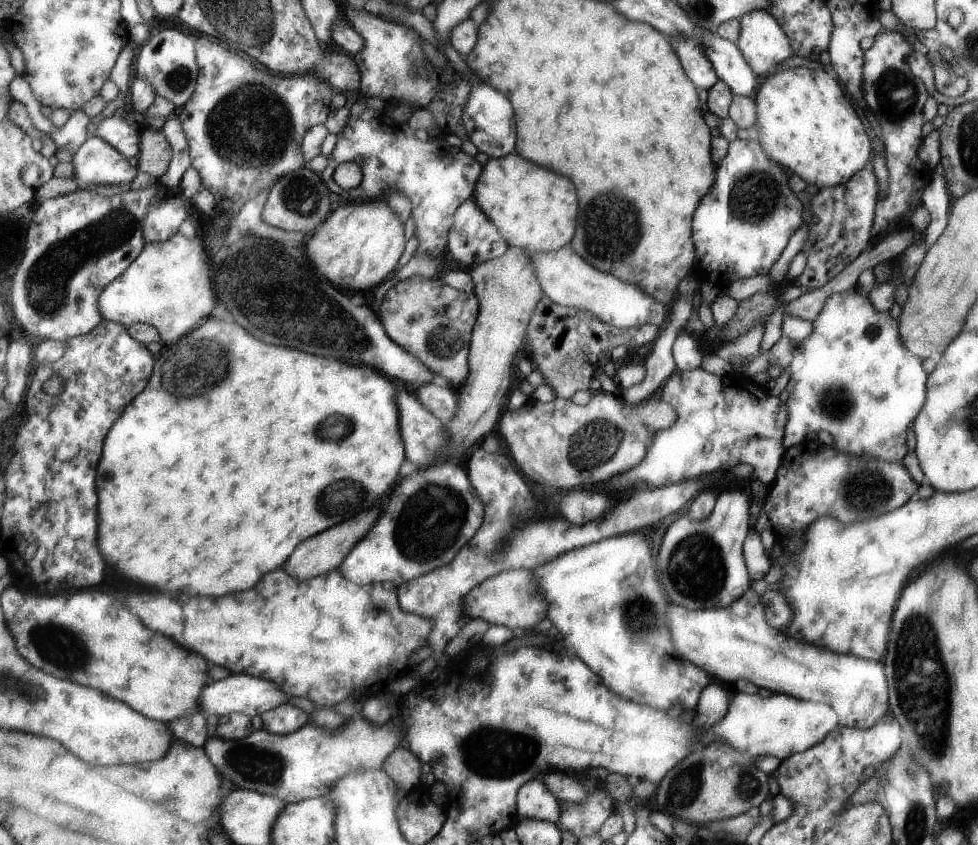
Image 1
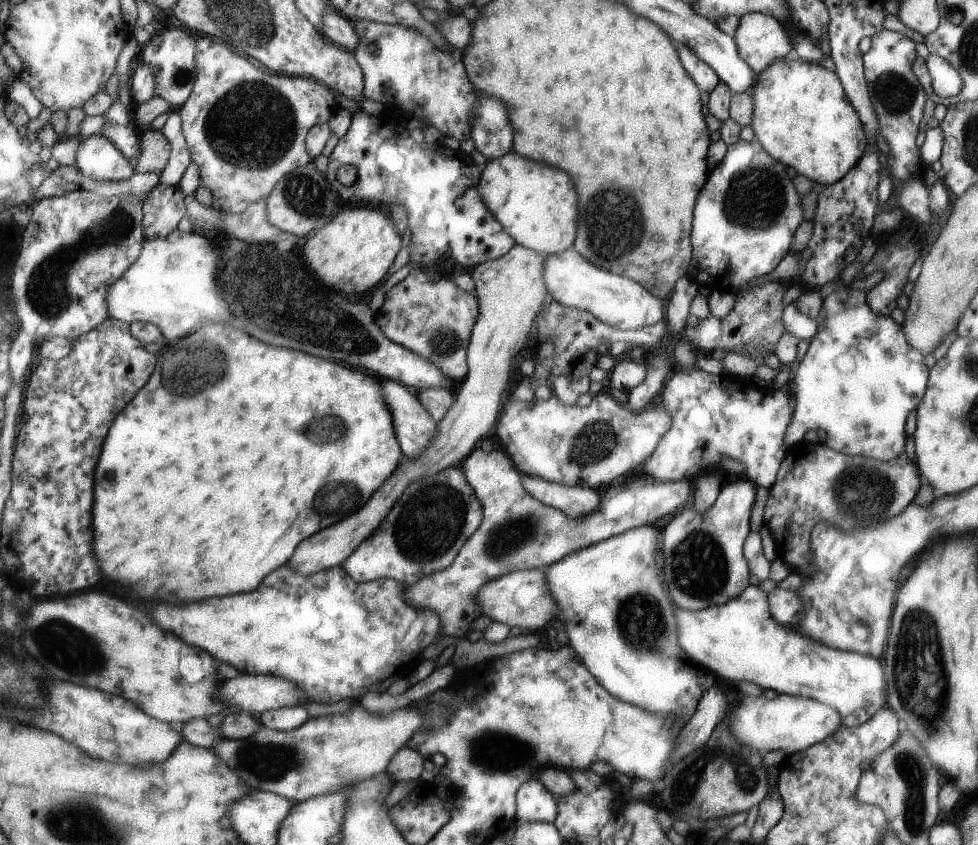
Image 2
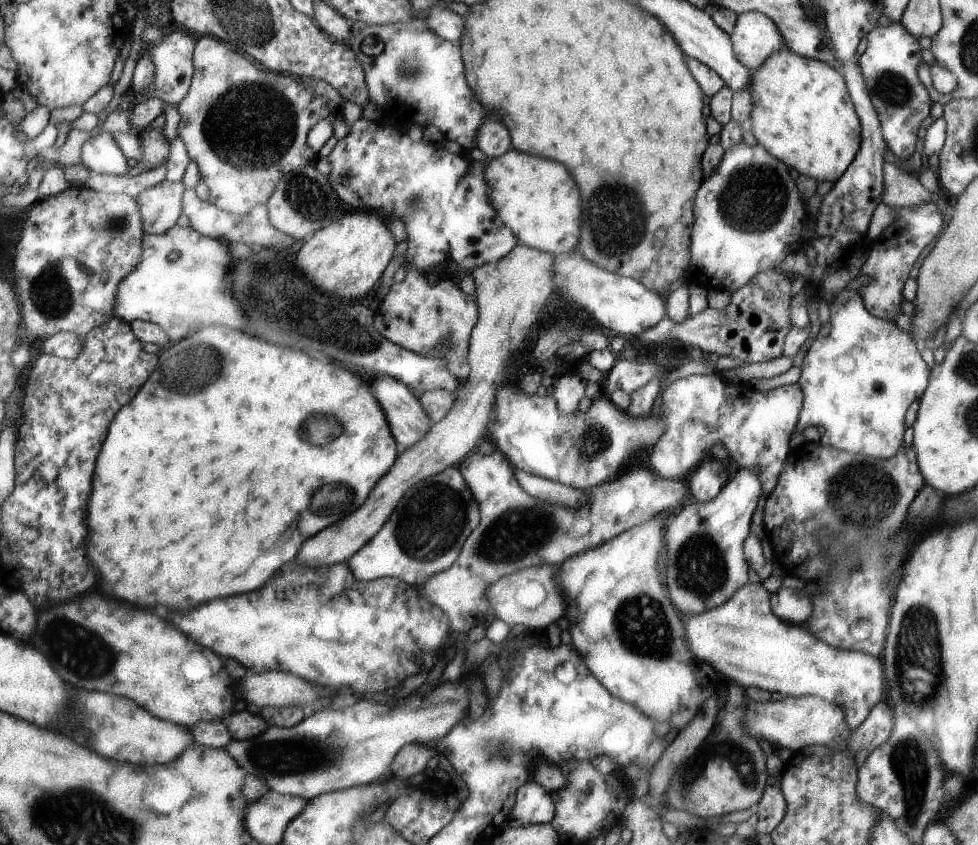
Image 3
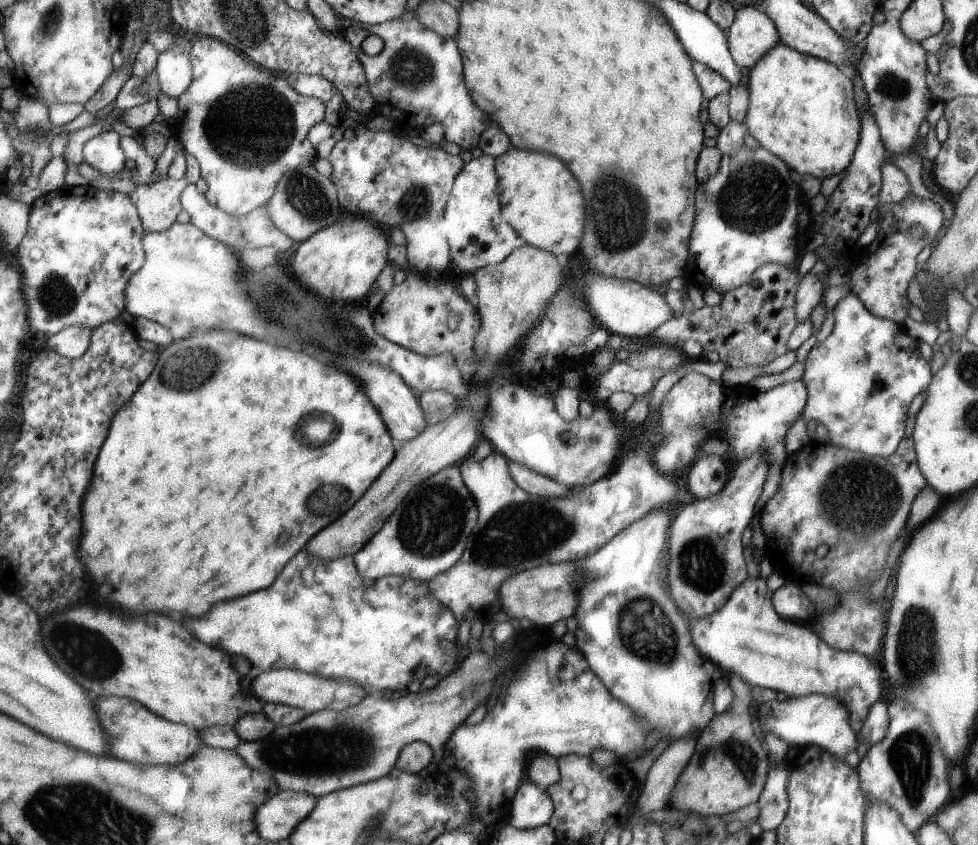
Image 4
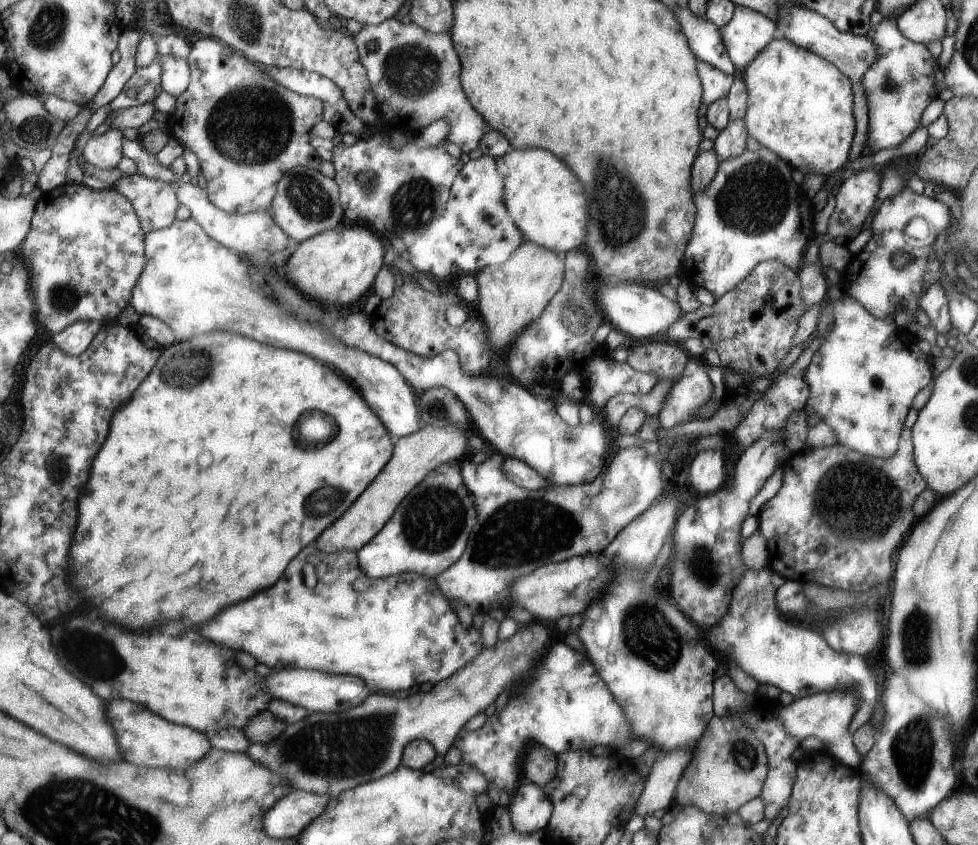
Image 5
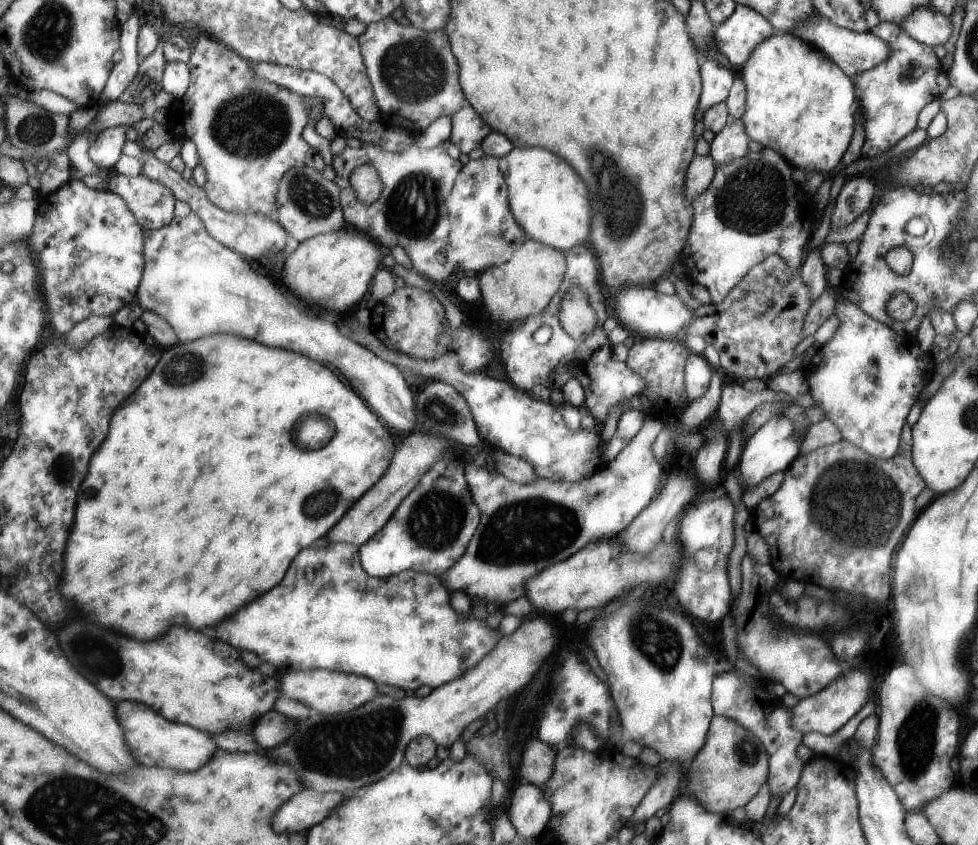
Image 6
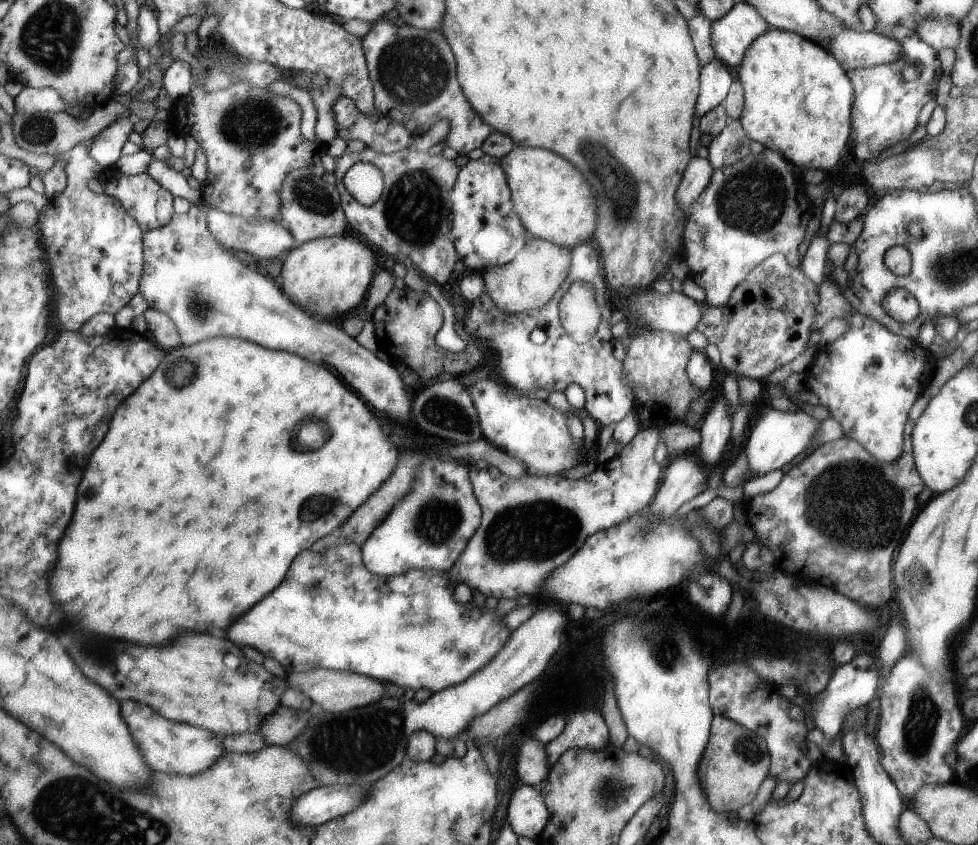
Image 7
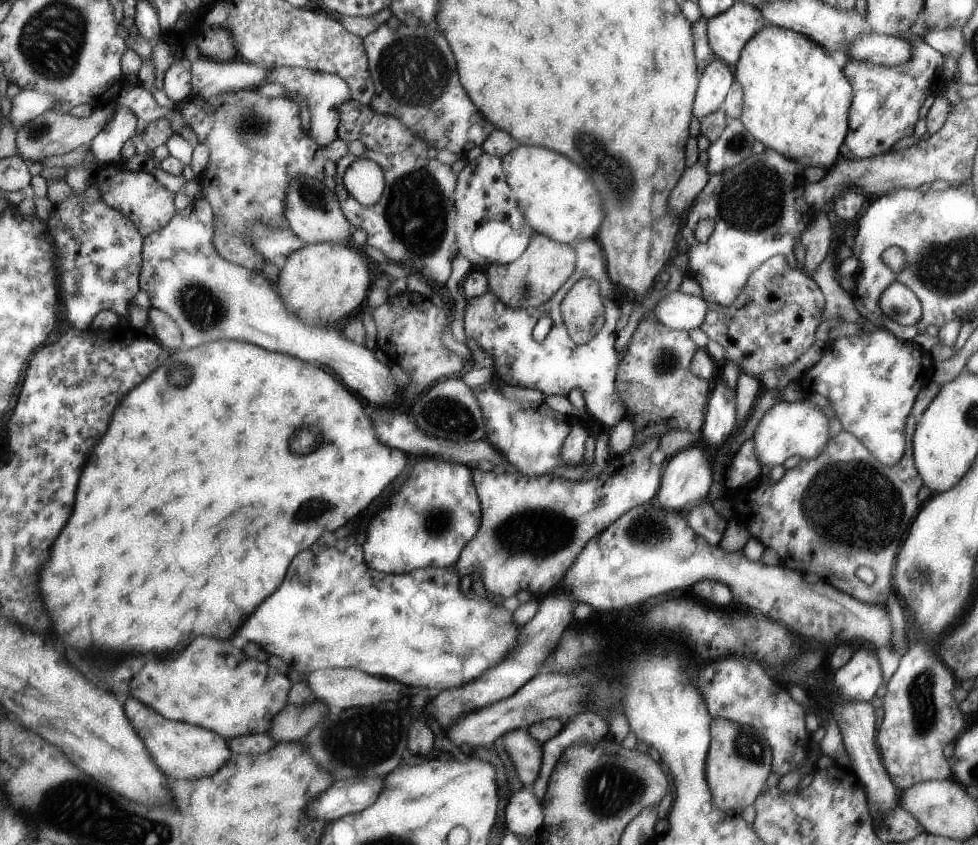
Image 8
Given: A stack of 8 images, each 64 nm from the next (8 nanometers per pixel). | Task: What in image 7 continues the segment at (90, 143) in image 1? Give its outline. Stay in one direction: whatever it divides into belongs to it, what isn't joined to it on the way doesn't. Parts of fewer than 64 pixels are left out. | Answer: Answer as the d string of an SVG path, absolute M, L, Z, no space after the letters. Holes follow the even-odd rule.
M133 117L120 118L95 139L91 147L92 157L102 166L103 170L116 167L134 132L136 121Z

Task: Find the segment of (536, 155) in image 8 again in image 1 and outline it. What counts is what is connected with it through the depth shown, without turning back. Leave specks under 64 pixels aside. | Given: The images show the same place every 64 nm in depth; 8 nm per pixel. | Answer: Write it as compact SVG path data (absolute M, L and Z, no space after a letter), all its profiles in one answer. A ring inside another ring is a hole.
M517 152L502 158L489 158L478 179L473 196L486 216L489 216L500 229L510 247L521 247L528 252L548 252L560 250L573 242L578 221L576 186L566 176L560 176L552 170L546 170L542 166L536 166L534 162L520 158Z

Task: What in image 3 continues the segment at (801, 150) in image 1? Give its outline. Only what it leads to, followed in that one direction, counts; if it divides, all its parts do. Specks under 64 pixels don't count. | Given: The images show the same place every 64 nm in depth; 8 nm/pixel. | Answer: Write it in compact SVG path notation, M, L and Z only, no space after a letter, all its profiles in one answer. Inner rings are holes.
M784 48L782 52L774 52L774 56L770 56L770 60L754 72L751 83L753 112L747 127L758 143L784 164L790 164L790 168L796 168L800 175L806 175L818 183L836 183L841 179L857 158L863 143L860 114L842 73L836 72L826 62L798 56Z

